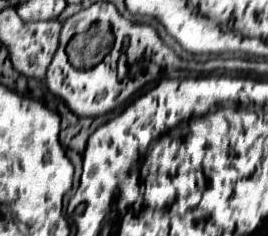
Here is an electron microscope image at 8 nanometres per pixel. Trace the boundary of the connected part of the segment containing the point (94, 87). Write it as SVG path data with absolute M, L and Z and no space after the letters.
M71 16L71 18L67 18L67 20L63 22L61 36L59 36L59 48L57 48L57 52L55 52L55 56L53 56L51 64L49 64L49 68L47 68L45 82L47 82L47 90L49 90L51 94L59 96L59 98L69 106L69 110L71 110L73 114L77 114L77 116L91 116L91 118L93 118L93 116L101 116L103 112L115 108L111 98L119 96L121 86L117 84L117 92L113 92L113 88L109 90L107 84L103 86L103 78L113 78L113 76L115 76L113 66L103 66L103 68L97 66L97 68L93 68L93 70L75 70L73 66L69 66L67 54L65 54L65 46L67 46L67 42L69 42L69 38L75 34L75 22L73 22L75 18L77 18L77 16Z

